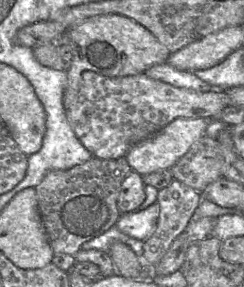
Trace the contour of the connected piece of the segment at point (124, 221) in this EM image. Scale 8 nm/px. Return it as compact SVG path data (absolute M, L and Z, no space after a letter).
M156 202L140 211L121 214L116 226L122 233L140 241L146 241L155 231L160 206Z

